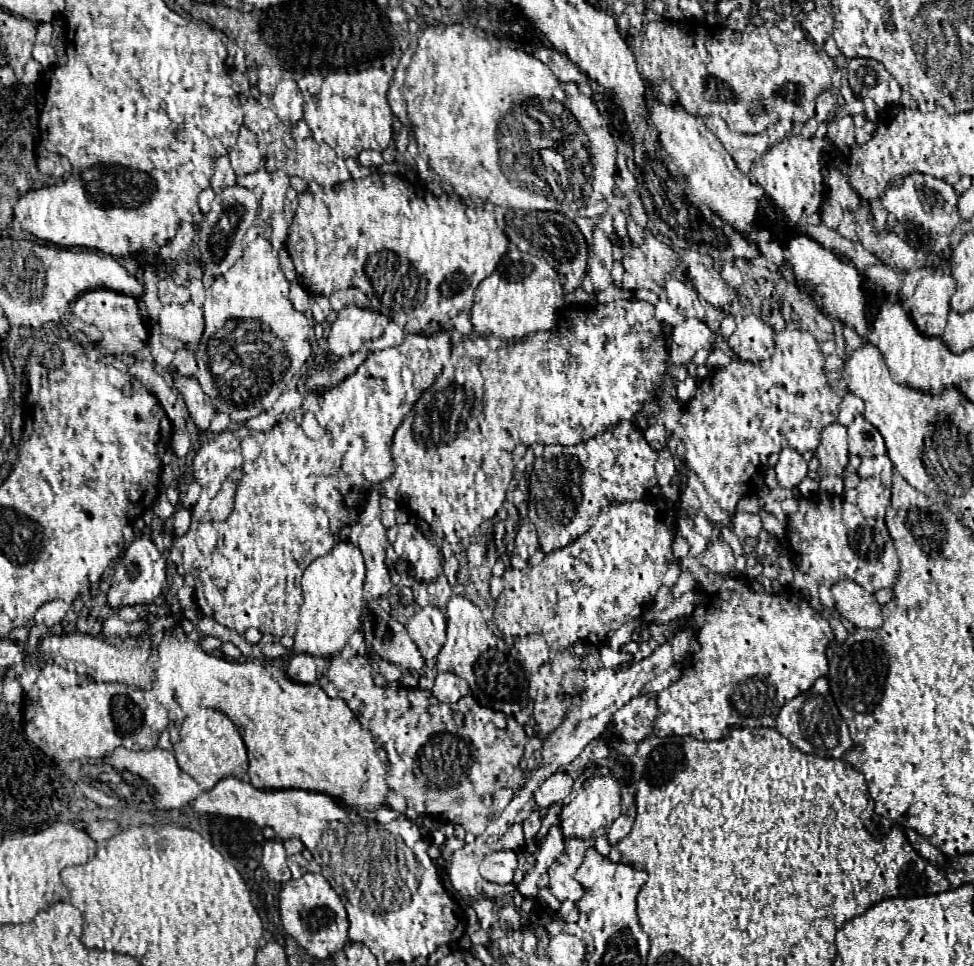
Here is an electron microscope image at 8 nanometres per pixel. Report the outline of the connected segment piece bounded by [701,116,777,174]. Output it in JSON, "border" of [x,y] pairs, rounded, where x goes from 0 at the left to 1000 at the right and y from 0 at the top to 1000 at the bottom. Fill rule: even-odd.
{"border":[[[724,120],[720,122],[728,135],[738,143],[738,147],[744,151],[746,159],[755,166],[757,174],[767,180],[773,166],[783,159],[792,149],[798,147],[798,139],[794,130],[783,135],[781,139],[757,139],[757,135],[748,135],[746,126],[736,120]]]}

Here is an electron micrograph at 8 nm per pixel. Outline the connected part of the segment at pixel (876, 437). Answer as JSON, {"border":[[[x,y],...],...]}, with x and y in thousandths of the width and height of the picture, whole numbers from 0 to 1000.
{"border":[[[878,431],[876,437],[870,441],[870,462],[872,468],[878,472],[894,472],[909,468],[905,449],[884,431]]]}

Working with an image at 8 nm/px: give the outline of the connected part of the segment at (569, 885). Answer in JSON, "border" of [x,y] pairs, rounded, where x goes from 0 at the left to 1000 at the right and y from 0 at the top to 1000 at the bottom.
{"border":[[[580,867],[580,884],[570,890],[562,905],[564,905],[564,921],[572,932],[594,932],[599,928],[599,919],[590,913],[590,903],[599,892],[601,886],[601,872],[590,867]]]}

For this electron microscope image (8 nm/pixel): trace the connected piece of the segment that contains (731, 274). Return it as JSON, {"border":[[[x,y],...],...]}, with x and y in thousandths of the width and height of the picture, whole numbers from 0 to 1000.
{"border":[[[742,273],[742,277],[740,277],[740,288],[742,288],[748,296],[753,296],[753,298],[761,296],[761,282],[759,282],[753,273]]]}

